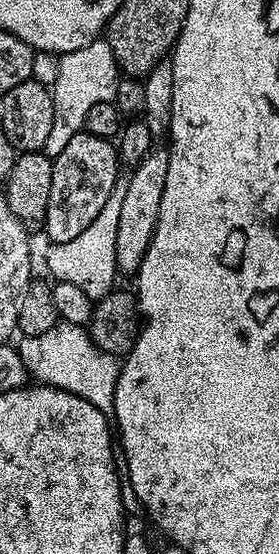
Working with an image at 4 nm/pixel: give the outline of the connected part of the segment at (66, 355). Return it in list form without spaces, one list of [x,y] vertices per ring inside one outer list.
[[[58,320],[51,331],[43,331],[38,337],[22,336],[16,346],[22,357],[23,367],[34,382],[50,385],[63,391],[71,391],[87,403],[106,411],[112,410],[115,403],[115,385],[121,374],[121,361],[118,354],[101,349],[93,341],[84,325]]]

